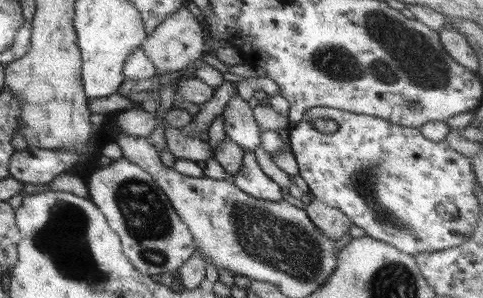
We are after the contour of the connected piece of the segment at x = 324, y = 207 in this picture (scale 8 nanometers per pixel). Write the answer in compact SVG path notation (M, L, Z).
M311 196L309 205L305 204L305 212L311 222L330 239L337 241L350 231L352 223L349 217L337 208L321 202L315 196Z

